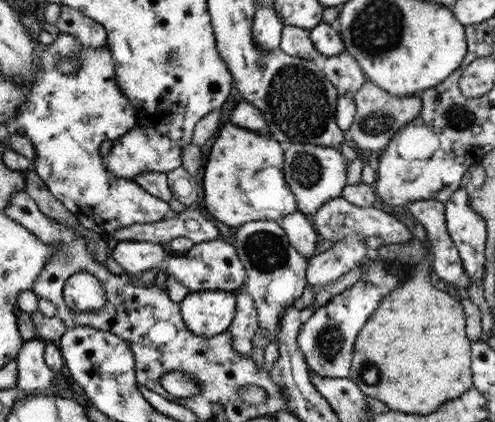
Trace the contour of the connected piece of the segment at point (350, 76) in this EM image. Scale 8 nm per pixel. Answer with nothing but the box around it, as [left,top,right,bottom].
[320,52,367,95]

